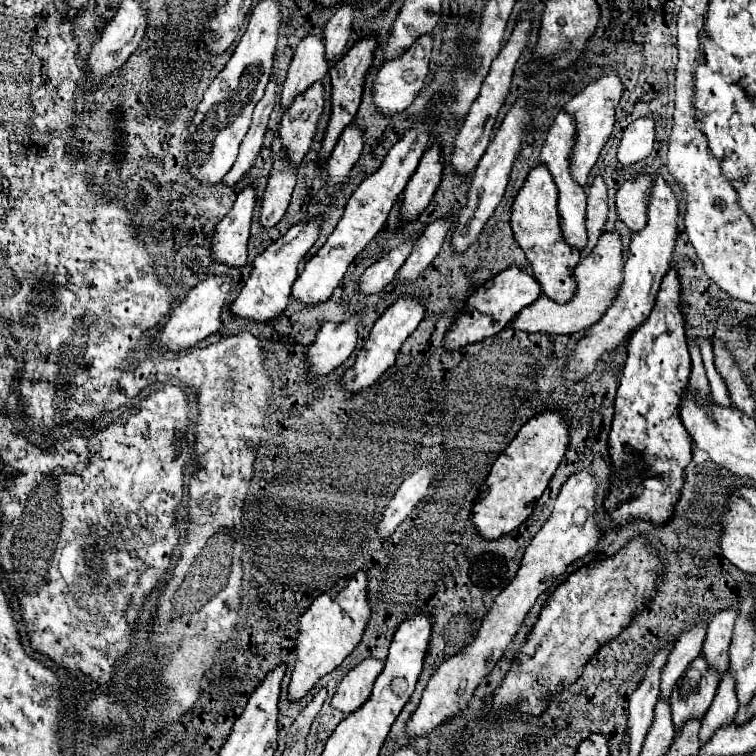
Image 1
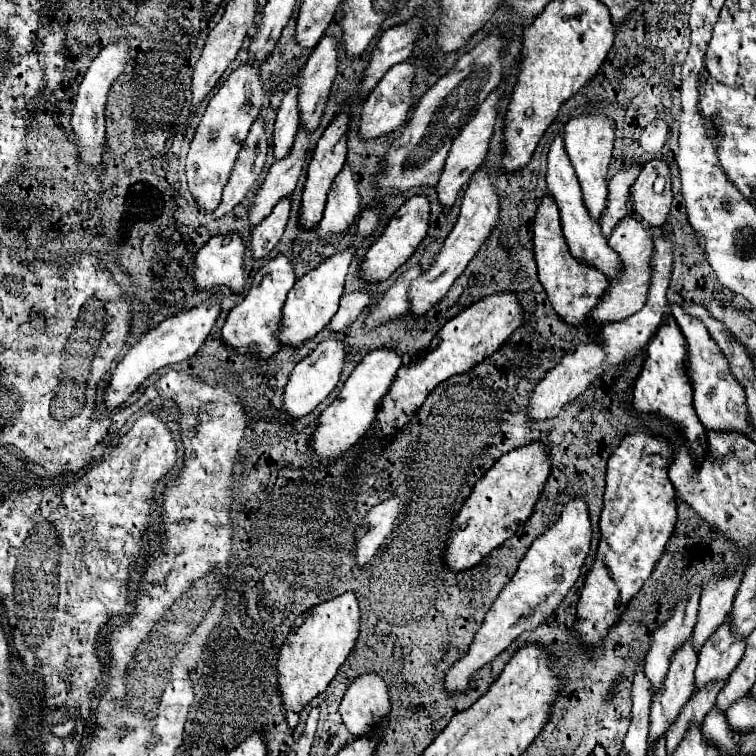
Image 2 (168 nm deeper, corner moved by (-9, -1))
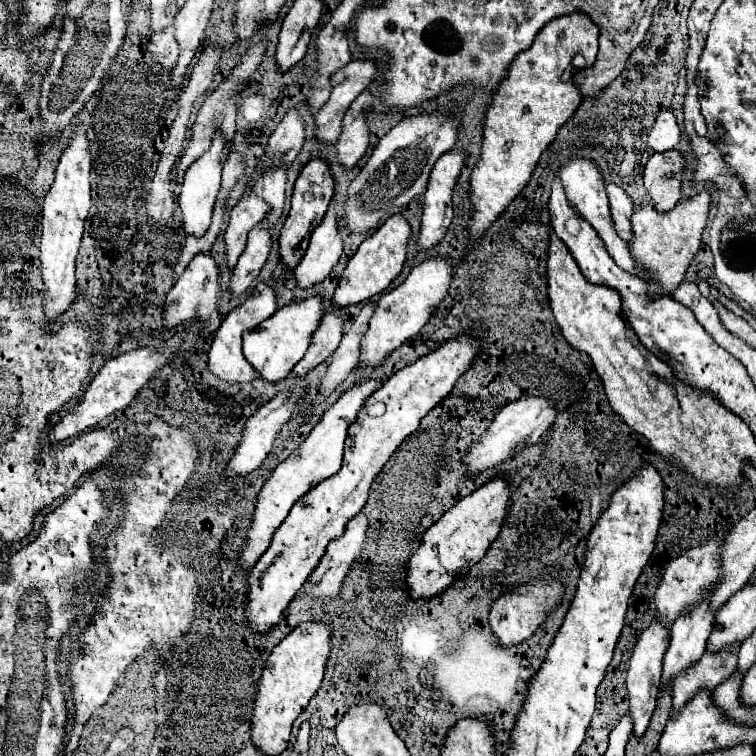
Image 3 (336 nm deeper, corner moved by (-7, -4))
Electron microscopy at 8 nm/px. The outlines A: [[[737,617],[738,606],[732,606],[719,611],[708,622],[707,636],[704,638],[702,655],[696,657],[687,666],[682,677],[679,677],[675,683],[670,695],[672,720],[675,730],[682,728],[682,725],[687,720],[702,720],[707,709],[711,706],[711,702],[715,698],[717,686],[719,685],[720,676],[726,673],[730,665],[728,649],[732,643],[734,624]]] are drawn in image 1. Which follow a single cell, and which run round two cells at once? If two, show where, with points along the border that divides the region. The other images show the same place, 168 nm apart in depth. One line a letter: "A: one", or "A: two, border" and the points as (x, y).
A: two, border (702, 654), (707, 664), (719, 676)

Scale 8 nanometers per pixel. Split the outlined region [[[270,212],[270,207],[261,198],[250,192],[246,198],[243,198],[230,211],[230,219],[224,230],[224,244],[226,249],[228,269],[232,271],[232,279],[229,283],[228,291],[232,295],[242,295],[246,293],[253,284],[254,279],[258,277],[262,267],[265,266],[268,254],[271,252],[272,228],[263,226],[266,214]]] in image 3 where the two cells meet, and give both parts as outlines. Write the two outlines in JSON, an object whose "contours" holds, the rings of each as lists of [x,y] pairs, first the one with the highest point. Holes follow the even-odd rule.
{"contours":[[[[250,192],[230,211],[230,219],[224,230],[224,244],[226,249],[226,265],[230,271],[234,270],[240,254],[244,251],[248,233],[253,227],[264,222],[270,207],[261,198]]],[[[260,222],[248,233],[244,251],[232,270],[232,279],[228,287],[232,295],[246,293],[255,281],[254,279],[258,277],[262,267],[265,266],[268,254],[271,252],[272,230],[272,228],[265,228],[263,222]]]]}

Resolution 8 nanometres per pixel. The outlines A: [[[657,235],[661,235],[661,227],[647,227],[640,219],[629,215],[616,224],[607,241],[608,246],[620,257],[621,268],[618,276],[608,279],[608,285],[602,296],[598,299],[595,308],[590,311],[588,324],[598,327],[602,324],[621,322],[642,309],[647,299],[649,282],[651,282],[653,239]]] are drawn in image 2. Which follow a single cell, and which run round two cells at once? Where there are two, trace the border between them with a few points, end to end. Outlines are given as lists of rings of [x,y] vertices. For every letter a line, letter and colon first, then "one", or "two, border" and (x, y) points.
A: one

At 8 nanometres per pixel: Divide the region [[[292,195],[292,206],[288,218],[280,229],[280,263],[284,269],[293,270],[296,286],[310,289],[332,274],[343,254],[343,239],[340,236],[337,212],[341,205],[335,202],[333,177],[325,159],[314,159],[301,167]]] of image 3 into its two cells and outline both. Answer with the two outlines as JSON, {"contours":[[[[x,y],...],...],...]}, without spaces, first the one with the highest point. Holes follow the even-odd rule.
{"contours":[[[[314,159],[301,167],[302,172],[296,179],[292,195],[292,206],[288,218],[280,229],[280,263],[284,269],[291,271],[298,266],[306,254],[312,232],[320,225],[334,196],[333,177],[328,162],[325,159]]],[[[331,200],[320,225],[312,232],[306,254],[293,270],[296,286],[300,289],[323,284],[343,254],[343,239],[338,230],[340,218],[337,216],[340,209],[341,205]]]]}

